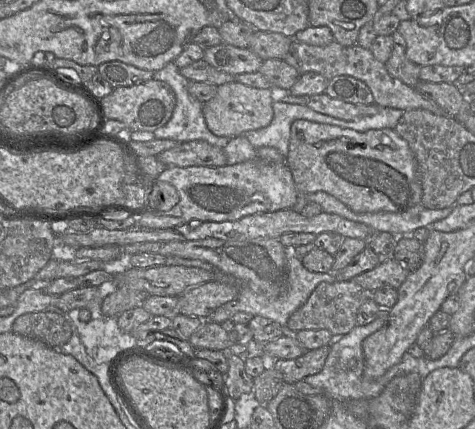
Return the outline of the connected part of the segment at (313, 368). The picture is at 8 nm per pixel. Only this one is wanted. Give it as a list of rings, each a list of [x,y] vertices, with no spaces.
[[[330,346],[307,350],[302,356],[286,360],[268,360],[270,365],[279,371],[287,384],[303,381],[307,376],[319,373],[325,363]]]

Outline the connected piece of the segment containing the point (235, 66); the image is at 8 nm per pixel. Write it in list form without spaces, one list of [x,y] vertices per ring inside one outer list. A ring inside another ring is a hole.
[[[224,43],[205,49],[202,59],[217,70],[233,76],[256,72],[264,61],[248,48]]]

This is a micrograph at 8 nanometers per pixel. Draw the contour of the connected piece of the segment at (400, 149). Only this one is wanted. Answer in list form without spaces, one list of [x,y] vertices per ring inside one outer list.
[[[295,120],[285,156],[300,195],[326,192],[357,213],[401,213],[422,203],[415,156],[393,129],[358,132],[339,126]]]

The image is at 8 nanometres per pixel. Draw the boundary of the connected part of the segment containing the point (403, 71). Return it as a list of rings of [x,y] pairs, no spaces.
[[[397,31],[393,35],[393,50],[390,58],[386,61],[385,68],[388,73],[408,85],[415,88],[420,82],[420,66],[411,62],[406,57],[406,41]]]

